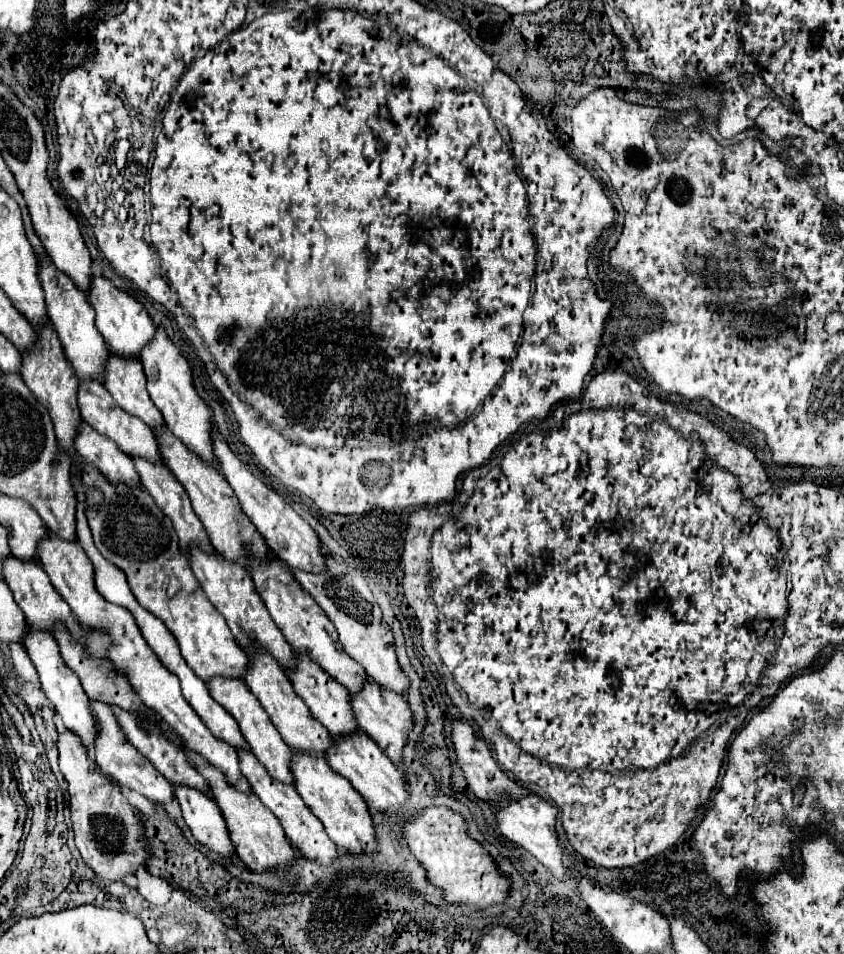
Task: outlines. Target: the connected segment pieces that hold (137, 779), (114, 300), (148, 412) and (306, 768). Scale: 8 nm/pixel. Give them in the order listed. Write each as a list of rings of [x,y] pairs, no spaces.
[[[93,701],[93,711],[95,711],[95,717],[99,721],[99,739],[95,743],[95,759],[97,759],[97,765],[113,779],[117,781],[119,785],[123,787],[129,787],[131,791],[137,791],[141,793],[143,797],[147,797],[151,803],[155,803],[157,807],[163,807],[167,801],[173,801],[175,799],[175,789],[173,785],[163,779],[163,775],[159,775],[159,771],[155,771],[153,763],[143,759],[143,755],[139,755],[125,739],[125,735],[119,731],[119,725],[115,723],[115,715],[111,715],[111,709],[101,703],[101,701]]]
[[[93,277],[93,287],[89,291],[89,303],[93,305],[97,313],[95,325],[99,333],[105,337],[105,343],[109,345],[109,349],[123,359],[141,359],[141,349],[153,341],[155,331],[157,331],[145,307],[139,301],[135,301],[131,295],[127,295],[125,291],[117,289],[105,277]]]
[[[111,355],[105,387],[125,413],[139,417],[157,433],[163,431],[165,419],[155,403],[151,403],[141,363],[123,363],[123,359],[115,359],[115,355]]]
[[[293,751],[293,775],[297,793],[313,811],[313,815],[325,825],[327,835],[337,847],[343,847],[351,855],[377,851],[379,841],[369,807],[343,775],[335,773],[325,759],[311,759],[307,755],[299,755],[299,751]]]

